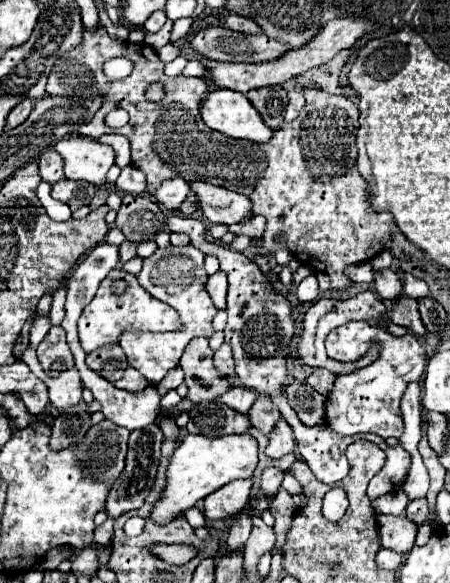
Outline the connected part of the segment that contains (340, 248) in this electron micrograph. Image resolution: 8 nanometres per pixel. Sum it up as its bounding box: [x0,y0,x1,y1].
[47,27,393,289]

